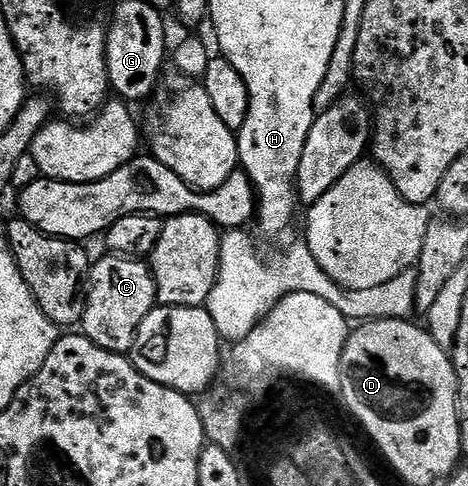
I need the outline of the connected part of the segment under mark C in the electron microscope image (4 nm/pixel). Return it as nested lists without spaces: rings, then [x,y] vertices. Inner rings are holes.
[[[103,255],[100,261],[96,260],[91,266],[91,273],[87,276],[87,302],[85,315],[81,322],[82,336],[87,337],[97,347],[105,347],[105,351],[130,354],[137,331],[141,323],[156,308],[155,280],[151,275],[150,264],[146,260],[118,255]]]

